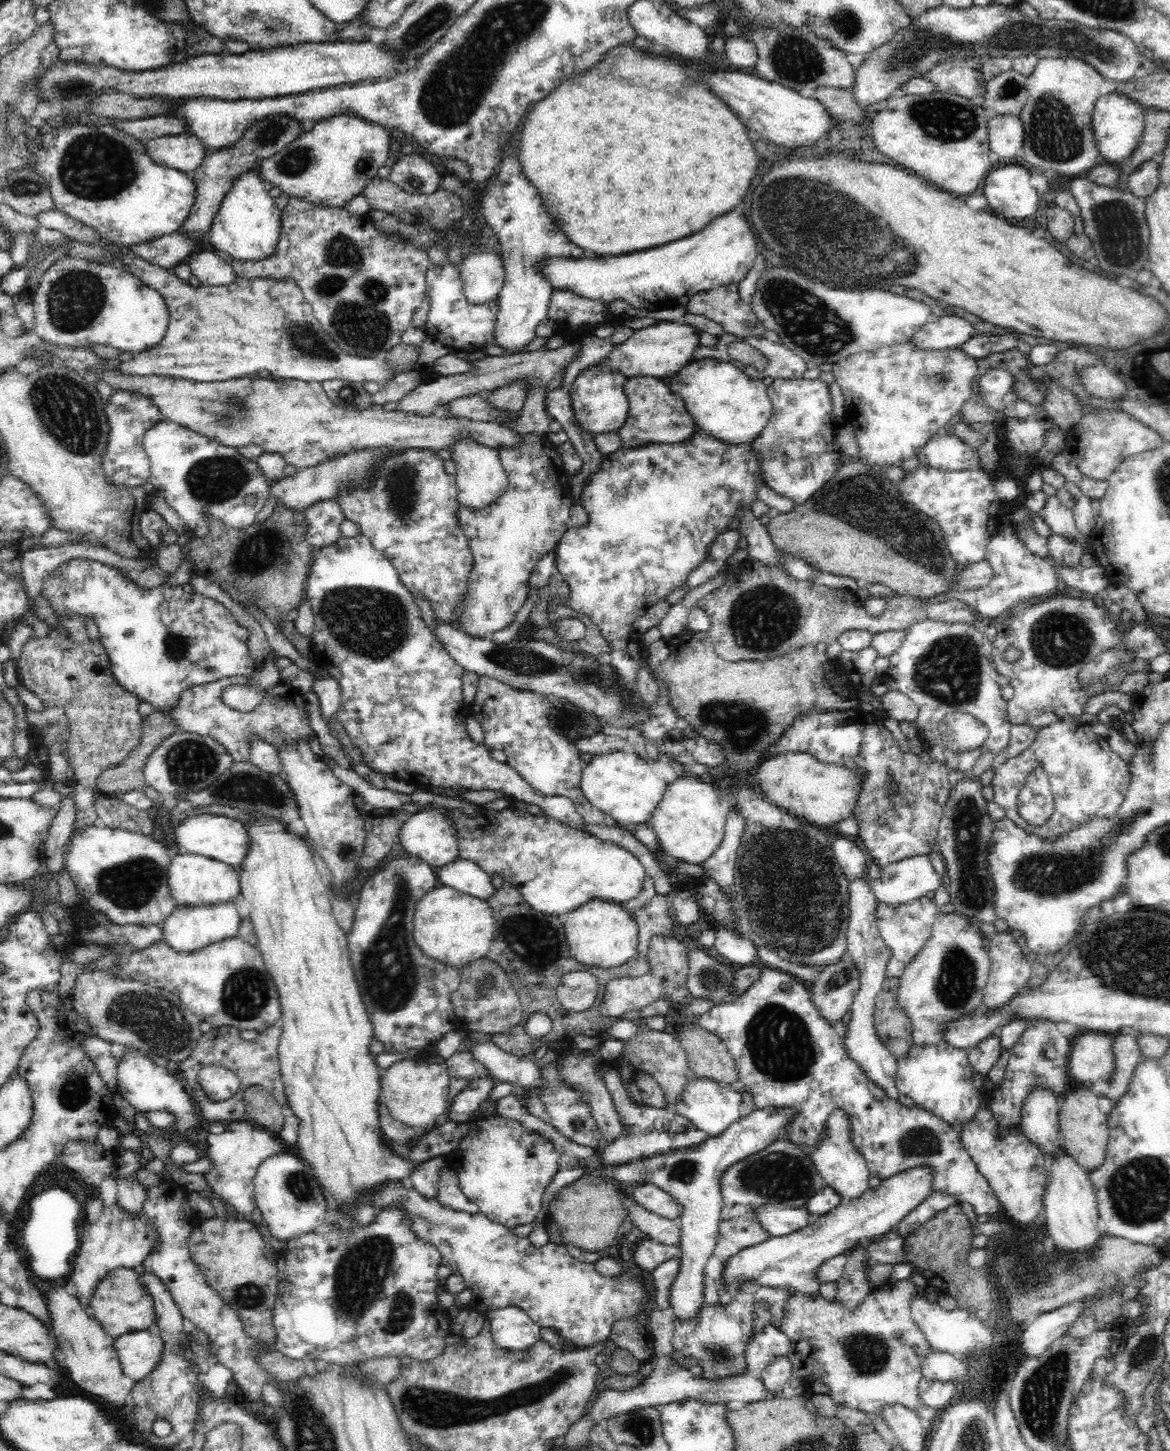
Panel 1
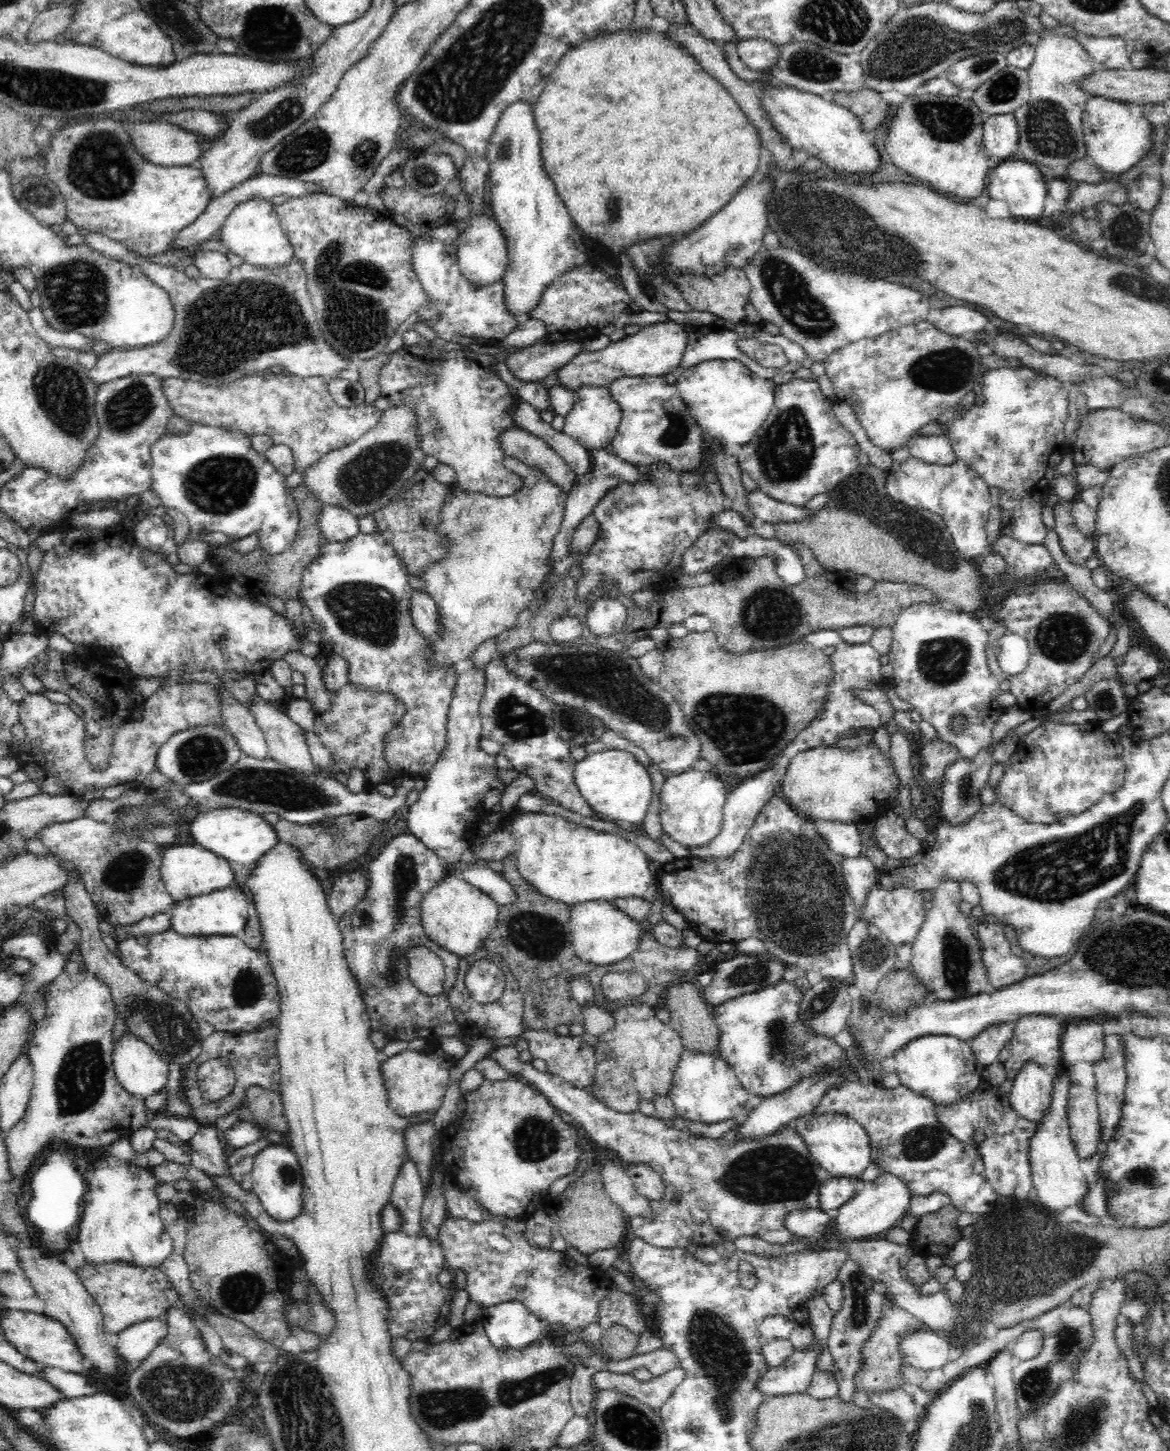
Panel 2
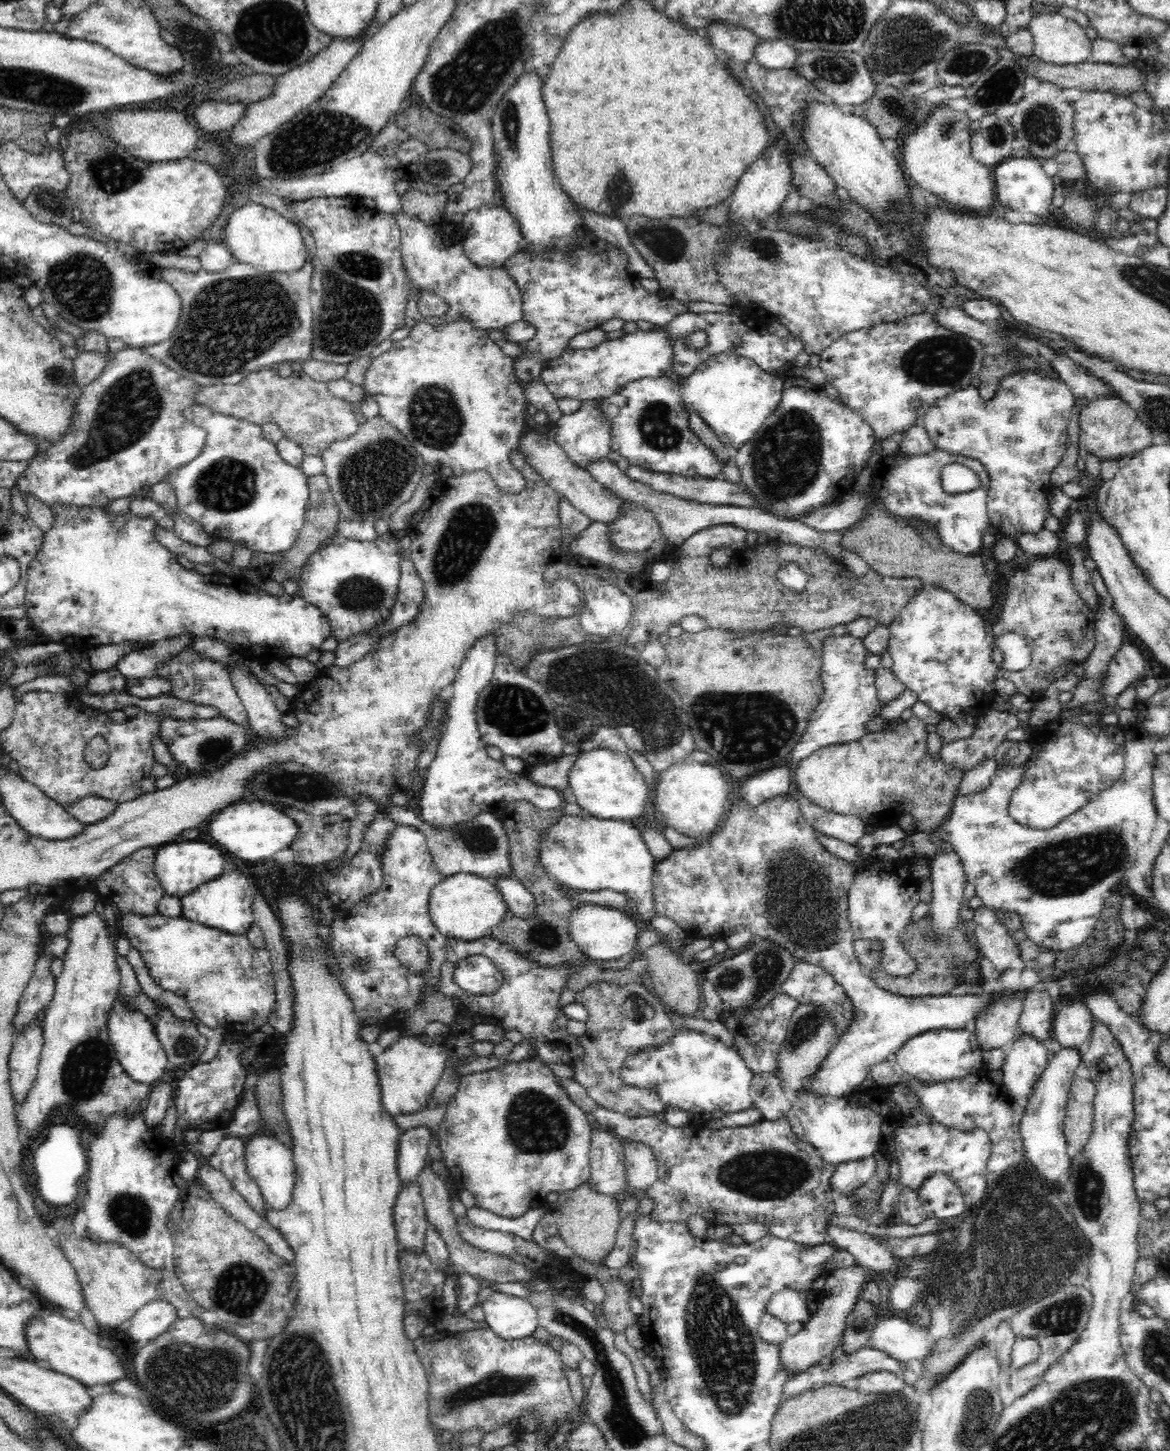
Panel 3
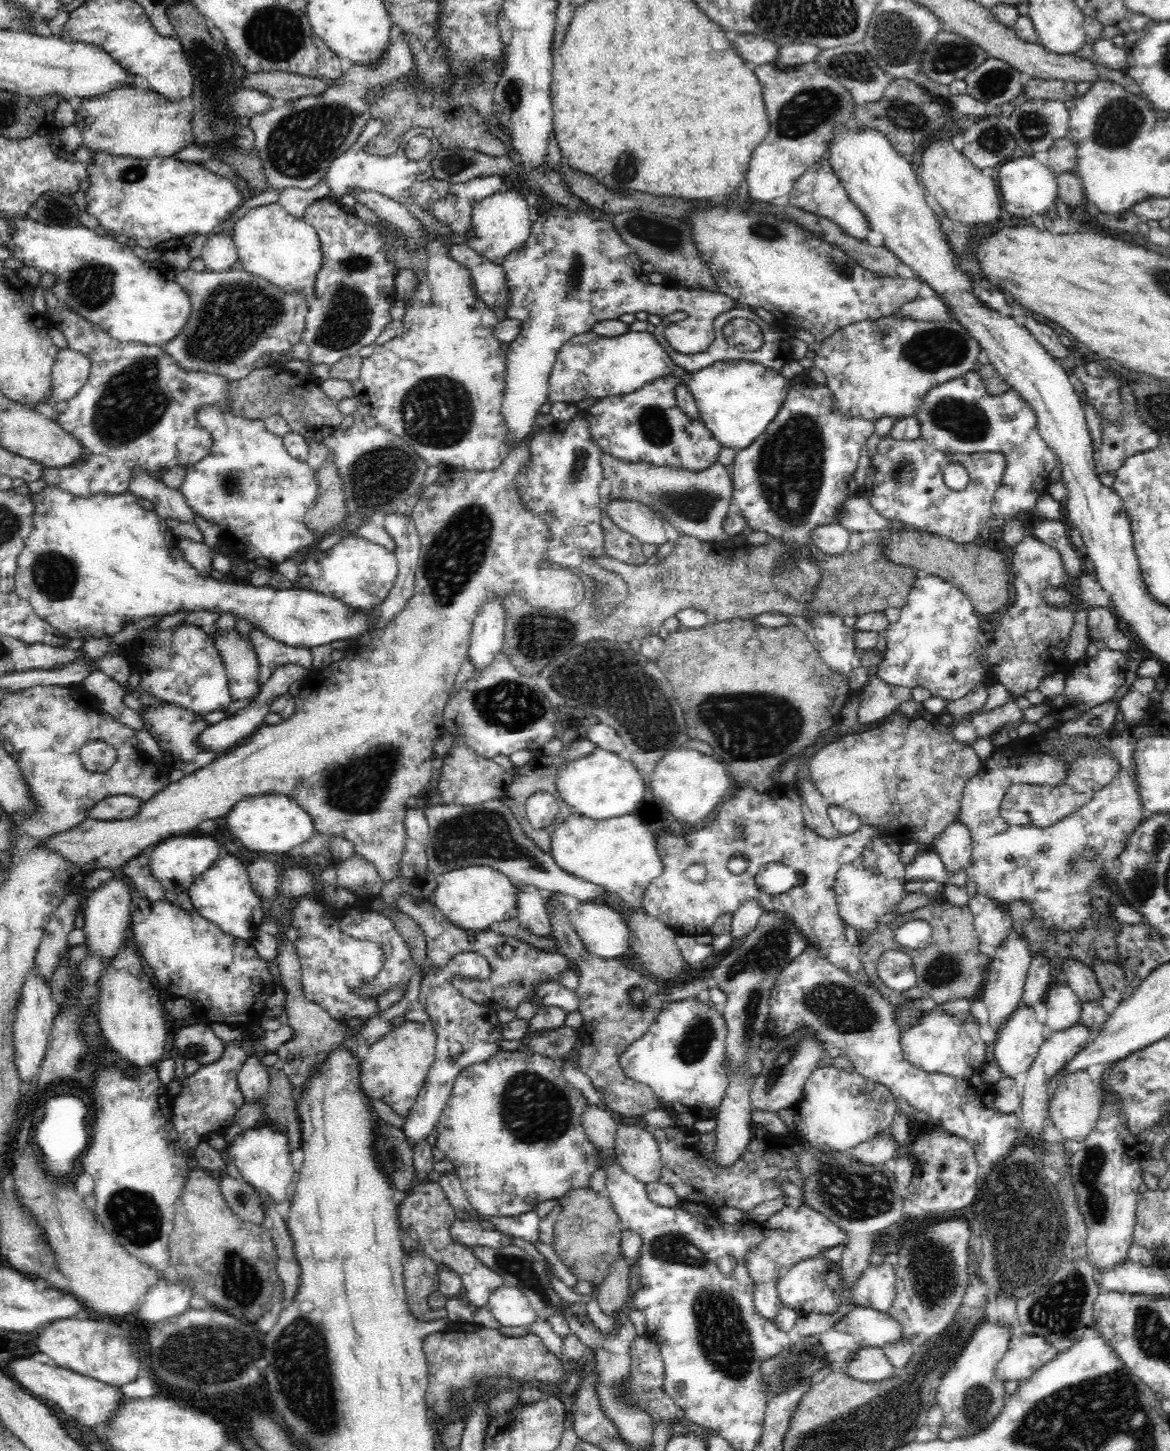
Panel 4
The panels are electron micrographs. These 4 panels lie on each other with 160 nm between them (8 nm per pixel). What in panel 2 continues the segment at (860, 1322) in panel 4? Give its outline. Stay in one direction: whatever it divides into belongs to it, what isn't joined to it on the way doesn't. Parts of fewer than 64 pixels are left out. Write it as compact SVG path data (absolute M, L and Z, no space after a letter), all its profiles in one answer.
M921 1327L900 1338L902 1360L916 1371L932 1371L946 1367L952 1345L944 1337Z

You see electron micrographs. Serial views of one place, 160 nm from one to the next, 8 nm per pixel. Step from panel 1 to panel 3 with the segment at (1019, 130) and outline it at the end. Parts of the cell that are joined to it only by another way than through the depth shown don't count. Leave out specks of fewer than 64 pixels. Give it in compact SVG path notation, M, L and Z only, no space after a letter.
M987 114L972 122L971 149L978 163L990 167L1010 157L1015 130L1010 120Z

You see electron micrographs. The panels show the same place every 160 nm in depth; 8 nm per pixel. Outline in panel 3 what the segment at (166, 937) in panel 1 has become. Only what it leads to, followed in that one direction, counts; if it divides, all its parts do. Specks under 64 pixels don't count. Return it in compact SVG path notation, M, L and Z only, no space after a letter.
M227 870L218 878L212 878L198 886L196 890L182 896L181 916L204 926L223 930L226 933L245 935L252 923L253 901L256 886L238 870Z

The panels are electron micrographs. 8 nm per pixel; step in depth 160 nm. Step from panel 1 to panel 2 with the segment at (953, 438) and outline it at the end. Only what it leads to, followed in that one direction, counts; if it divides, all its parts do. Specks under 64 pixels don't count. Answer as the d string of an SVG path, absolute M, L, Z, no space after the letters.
M944 435L915 437L909 445L909 452L912 457L932 464L952 463L958 459Z

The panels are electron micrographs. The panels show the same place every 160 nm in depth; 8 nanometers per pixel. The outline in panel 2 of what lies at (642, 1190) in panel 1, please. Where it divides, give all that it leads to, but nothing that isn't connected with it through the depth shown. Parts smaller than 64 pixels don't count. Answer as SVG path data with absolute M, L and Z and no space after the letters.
M630 1162L625 1164L637 1193L650 1200L664 1198L665 1184L663 1178L646 1162Z

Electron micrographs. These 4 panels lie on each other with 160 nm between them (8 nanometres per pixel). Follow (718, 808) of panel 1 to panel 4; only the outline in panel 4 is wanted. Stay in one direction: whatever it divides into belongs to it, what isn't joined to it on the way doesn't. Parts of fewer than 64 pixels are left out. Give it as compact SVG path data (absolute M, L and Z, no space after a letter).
M677 747L668 750L667 754L657 763L651 774L652 784L650 790L656 798L662 800L668 812L674 816L678 823L687 830L698 829L707 820L728 796L730 778L722 762L716 762L712 756L704 756L688 747Z

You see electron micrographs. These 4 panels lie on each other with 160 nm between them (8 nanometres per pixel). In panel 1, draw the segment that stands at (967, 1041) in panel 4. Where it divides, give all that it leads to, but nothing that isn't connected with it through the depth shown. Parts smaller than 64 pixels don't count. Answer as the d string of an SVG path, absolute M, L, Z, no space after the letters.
M940 1041L928 1046L910 1046L908 1054L897 1059L895 1083L900 1094L909 1096L916 1105L932 1111L957 1128L962 1122L972 1119L980 1108L980 1095L985 1090L983 1084L987 1083L987 1078L973 1071L967 1049Z

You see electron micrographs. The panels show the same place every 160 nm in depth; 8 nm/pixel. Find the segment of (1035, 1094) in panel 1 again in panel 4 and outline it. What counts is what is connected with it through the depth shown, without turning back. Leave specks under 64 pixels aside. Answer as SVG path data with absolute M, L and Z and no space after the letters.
M1020 1002L1016 1006L1016 1010L1000 1024L1000 1029L996 1034L997 1041L995 1042L994 1056L999 1070L1011 1079L1016 1078L1020 1072L1027 1072L1032 1062L1034 1062L1034 1058L1038 1056L1040 1046L1044 1044L1044 1041L1050 1039L1053 1034L1053 1031L1046 1023L1038 1021L1034 1009L1024 1002Z

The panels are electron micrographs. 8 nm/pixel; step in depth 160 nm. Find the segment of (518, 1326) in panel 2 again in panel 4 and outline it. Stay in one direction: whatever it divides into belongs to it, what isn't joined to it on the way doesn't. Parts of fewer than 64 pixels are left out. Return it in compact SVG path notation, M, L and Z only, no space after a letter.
M502 1285L493 1290L487 1308L502 1326L529 1327L537 1320L526 1296L514 1286Z

